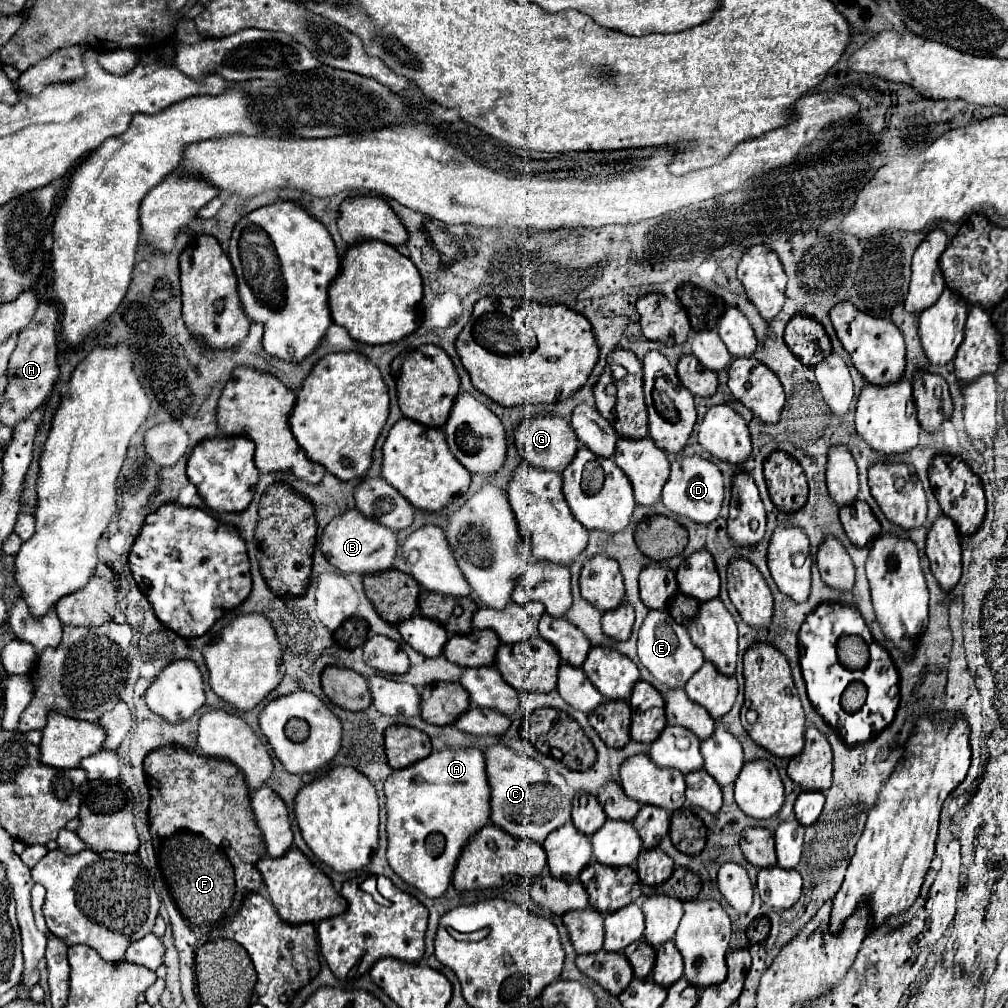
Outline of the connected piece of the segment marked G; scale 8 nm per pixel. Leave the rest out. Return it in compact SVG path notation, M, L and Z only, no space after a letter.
M553 413L535 415L535 417L527 417L525 421L521 421L515 429L515 439L517 439L515 445L519 449L519 455L525 461L529 461L535 467L541 467L547 471L557 471L557 473L561 473L571 463L571 459L575 457L577 445L579 445L571 423Z

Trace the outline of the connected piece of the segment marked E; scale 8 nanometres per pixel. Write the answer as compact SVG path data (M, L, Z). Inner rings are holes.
M649 611L641 629L639 629L639 661L651 671L655 679L665 683L667 687L685 687L687 679L703 665L703 655L693 647L689 633L685 627L675 623L667 611Z

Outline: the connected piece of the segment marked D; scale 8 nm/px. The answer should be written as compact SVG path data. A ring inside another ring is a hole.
M697 453L677 455L671 463L671 475L663 487L663 503L669 511L689 517L695 523L711 523L719 515L723 503L723 475L719 467Z

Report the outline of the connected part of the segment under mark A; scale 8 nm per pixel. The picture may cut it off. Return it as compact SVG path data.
M477 747L431 751L425 759L397 769L385 781L387 861L391 869L427 897L441 897L451 883L463 845L489 821L489 785Z

